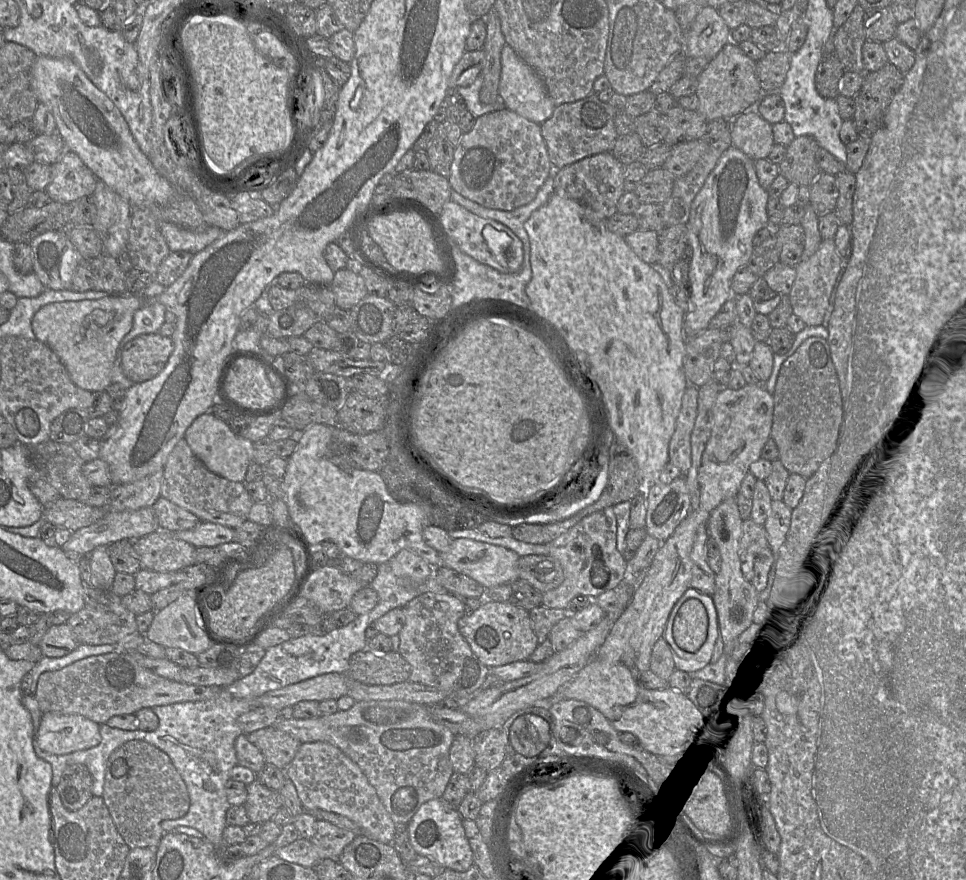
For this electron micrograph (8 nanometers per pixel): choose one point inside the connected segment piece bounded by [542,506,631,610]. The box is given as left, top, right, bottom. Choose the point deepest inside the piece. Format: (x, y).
(587, 552)

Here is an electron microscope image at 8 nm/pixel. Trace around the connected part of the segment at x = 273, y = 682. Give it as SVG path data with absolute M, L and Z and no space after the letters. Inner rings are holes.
M389 561L377 564L376 576L367 587L373 589L378 595L378 603L372 610L358 615L346 626L335 628L325 635L306 634L268 648L251 674L225 687L216 698L153 707L154 713L159 718L159 726L155 731L147 732L140 729L127 731L100 724L99 731L102 739L97 746L65 755L54 755L44 751L34 737L33 749L36 755L50 763L52 767L52 786L57 787L67 766L83 764L93 777L93 796L100 797L104 790L106 766L110 755L128 741L146 741L169 756L184 780L190 798L190 807L185 816L161 822L164 833L175 832L178 826L187 826L201 832L203 838L211 842L216 849L226 845L223 841L223 831L227 826L226 812L231 805L227 800L225 785L230 779L231 769L238 764L235 740L242 734L237 719L253 709L253 700L267 692L322 674L334 672L346 674L350 656L367 648L365 630L372 622L391 609L404 607L420 594L449 593L435 580L434 572L424 582L414 583L409 578L397 577Z

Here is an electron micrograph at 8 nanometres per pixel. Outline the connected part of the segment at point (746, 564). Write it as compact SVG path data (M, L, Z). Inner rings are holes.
M751 518L742 522L742 535L739 543L739 556L744 577L751 581L754 576L755 559L761 549L769 546L767 532L763 525Z

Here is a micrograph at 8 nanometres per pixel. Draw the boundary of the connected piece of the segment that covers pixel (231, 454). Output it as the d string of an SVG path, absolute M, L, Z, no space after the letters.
M206 412L198 416L185 432L184 438L194 455L206 468L230 481L244 482L248 465L253 461L254 443L235 434L229 424Z

